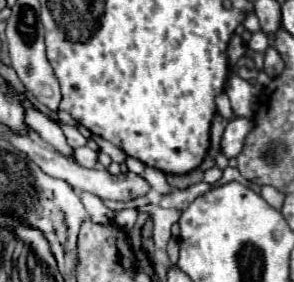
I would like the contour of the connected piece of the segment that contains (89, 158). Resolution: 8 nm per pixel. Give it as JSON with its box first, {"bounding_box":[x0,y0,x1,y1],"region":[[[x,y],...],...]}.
{"bounding_box":[73,146,97,168],"region":[[[81,146],[81,148],[73,150],[73,158],[75,158],[77,164],[81,164],[85,168],[93,168],[95,162],[97,162],[97,152],[91,150],[89,146]]]}

